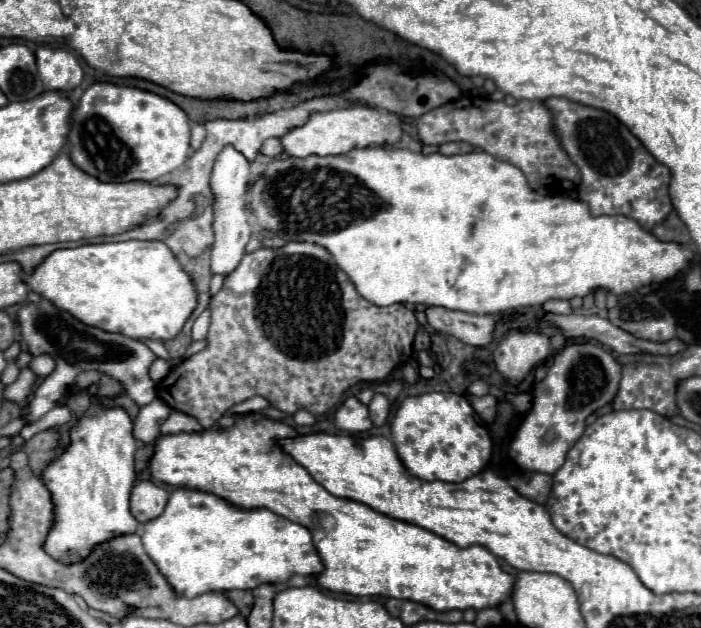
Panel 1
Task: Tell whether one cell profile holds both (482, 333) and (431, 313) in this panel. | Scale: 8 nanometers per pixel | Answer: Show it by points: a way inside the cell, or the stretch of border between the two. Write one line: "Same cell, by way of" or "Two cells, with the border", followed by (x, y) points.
Same cell, by way of (445, 329)

